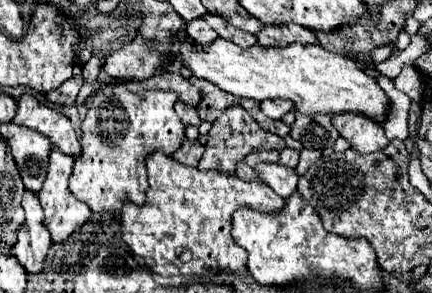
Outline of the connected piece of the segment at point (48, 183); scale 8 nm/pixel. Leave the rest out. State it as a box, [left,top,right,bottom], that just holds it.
[40,147,92,243]

